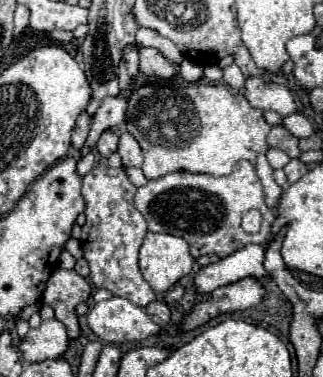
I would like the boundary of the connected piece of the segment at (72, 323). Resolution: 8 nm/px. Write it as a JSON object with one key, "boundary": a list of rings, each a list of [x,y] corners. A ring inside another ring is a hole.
{"boundary":[[[57,268],[43,292],[43,304],[55,308],[55,318],[65,324],[69,338],[75,340],[81,336],[79,318],[75,314],[75,306],[85,302],[91,296],[91,284],[87,278],[79,276],[75,270]]]}

